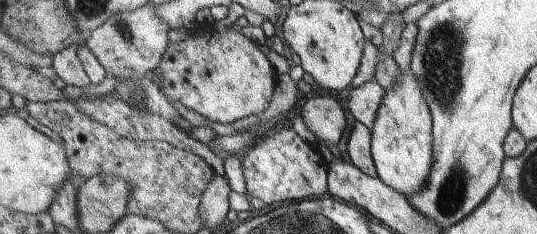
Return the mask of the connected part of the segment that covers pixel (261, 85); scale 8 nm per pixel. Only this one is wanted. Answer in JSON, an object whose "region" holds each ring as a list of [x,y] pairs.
{"region":[[[236,27],[228,28],[221,33],[210,31],[206,35],[189,36],[178,43],[170,44],[157,72],[158,81],[170,99],[177,99],[186,108],[194,110],[210,121],[223,124],[234,123],[250,115],[260,116],[274,95],[277,76],[270,59],[256,47],[256,42],[238,33]]]}

